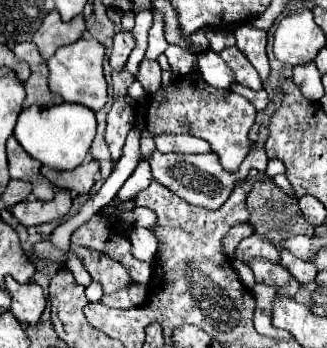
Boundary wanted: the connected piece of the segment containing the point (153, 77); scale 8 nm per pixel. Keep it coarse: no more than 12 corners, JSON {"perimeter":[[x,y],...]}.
{"perimeter":[[144,59],[134,77],[146,93],[160,87],[158,61]]}

